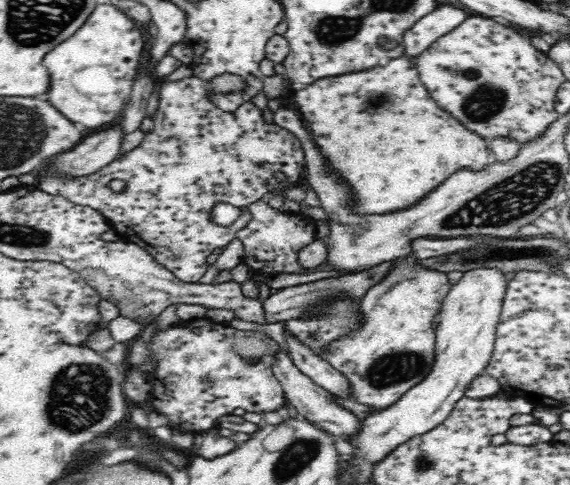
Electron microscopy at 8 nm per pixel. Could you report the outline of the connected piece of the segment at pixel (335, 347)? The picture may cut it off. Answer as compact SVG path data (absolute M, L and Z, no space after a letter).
M413 252L408 253L405 257L391 261L391 264L392 266L387 272L387 275L375 285L372 285L361 298L361 312L365 314L365 323L363 323L363 327L361 327L355 335L349 335L349 337L343 337L343 339L339 339L339 341L333 341L333 343L325 349L325 359L327 359L327 361L335 369L337 369L337 371L344 373L344 375L350 380L350 383L353 384L353 396L355 396L355 401L377 408L387 408L389 405L397 403L397 401L399 401L399 399L401 399L401 397L403 397L409 389L415 387L415 385L421 384L429 376L429 373L431 373L433 363L435 363L435 359L437 359L437 346L435 346L435 323L443 300L448 294L449 288L452 286L449 282L447 272L421 264Z

